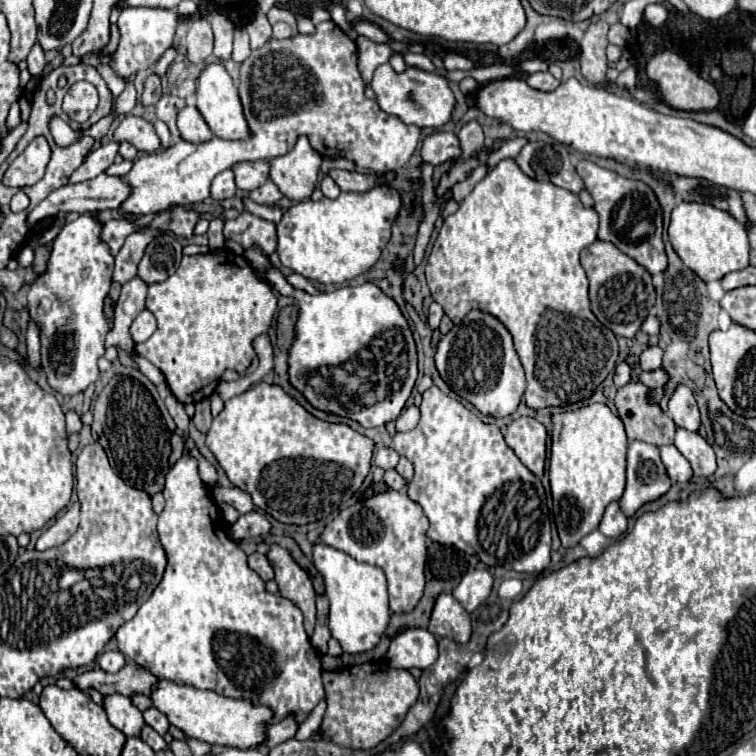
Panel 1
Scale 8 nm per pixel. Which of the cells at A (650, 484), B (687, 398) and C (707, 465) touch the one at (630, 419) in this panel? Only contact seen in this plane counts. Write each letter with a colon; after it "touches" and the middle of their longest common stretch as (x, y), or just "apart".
A: touches (645, 442)
B: touches (672, 419)
C: touches (674, 435)

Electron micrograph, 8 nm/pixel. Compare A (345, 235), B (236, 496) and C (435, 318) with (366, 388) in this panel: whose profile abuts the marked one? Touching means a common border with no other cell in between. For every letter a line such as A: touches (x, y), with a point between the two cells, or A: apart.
A: touches (337, 286)
B: apart
C: apart

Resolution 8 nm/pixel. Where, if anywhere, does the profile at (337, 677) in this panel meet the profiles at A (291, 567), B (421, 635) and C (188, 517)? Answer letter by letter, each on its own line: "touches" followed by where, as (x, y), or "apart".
A: apart
B: touches (394, 666)
C: touches (323, 684)

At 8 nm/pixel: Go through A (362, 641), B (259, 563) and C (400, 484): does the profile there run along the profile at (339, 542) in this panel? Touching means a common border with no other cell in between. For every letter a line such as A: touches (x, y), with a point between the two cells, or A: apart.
A: touches (363, 562)
B: apart
C: touches (397, 490)

